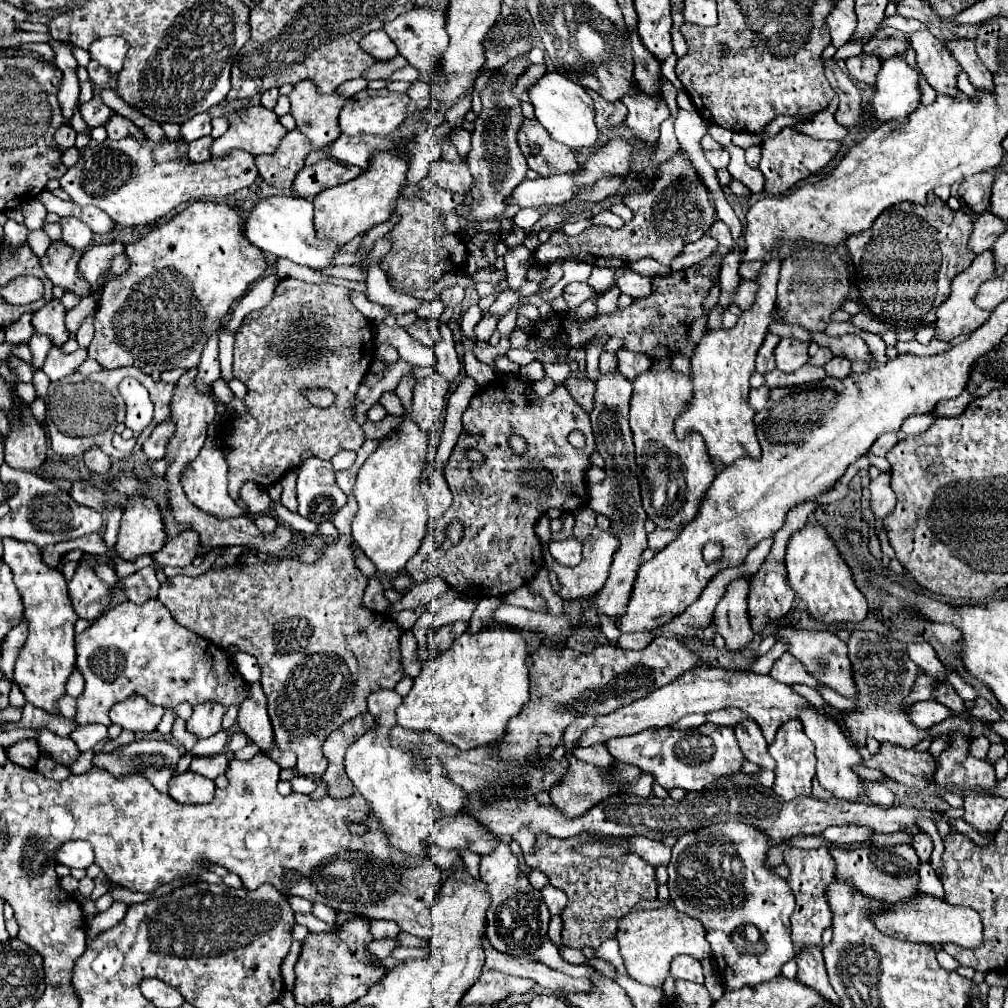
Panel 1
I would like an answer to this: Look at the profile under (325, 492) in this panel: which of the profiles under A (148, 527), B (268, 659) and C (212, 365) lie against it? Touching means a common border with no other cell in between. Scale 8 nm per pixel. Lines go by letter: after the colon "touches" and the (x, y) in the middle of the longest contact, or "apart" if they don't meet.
A: apart
B: touches (344, 492)
C: apart

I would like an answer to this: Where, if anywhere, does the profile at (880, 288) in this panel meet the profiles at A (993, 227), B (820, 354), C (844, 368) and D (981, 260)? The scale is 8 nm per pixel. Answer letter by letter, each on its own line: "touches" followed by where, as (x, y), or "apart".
A: touches (969, 238)
B: apart
C: apart
D: touches (950, 285)

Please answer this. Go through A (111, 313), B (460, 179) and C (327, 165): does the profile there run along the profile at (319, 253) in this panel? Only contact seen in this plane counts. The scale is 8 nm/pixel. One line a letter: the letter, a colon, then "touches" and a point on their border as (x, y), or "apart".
A: touches (250, 241)
B: apart
C: touches (303, 197)

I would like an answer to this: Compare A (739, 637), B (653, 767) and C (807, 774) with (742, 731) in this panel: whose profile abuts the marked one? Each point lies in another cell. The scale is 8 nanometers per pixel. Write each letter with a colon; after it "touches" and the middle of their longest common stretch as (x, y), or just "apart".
A: apart
B: touches (738, 744)
C: touches (771, 756)

